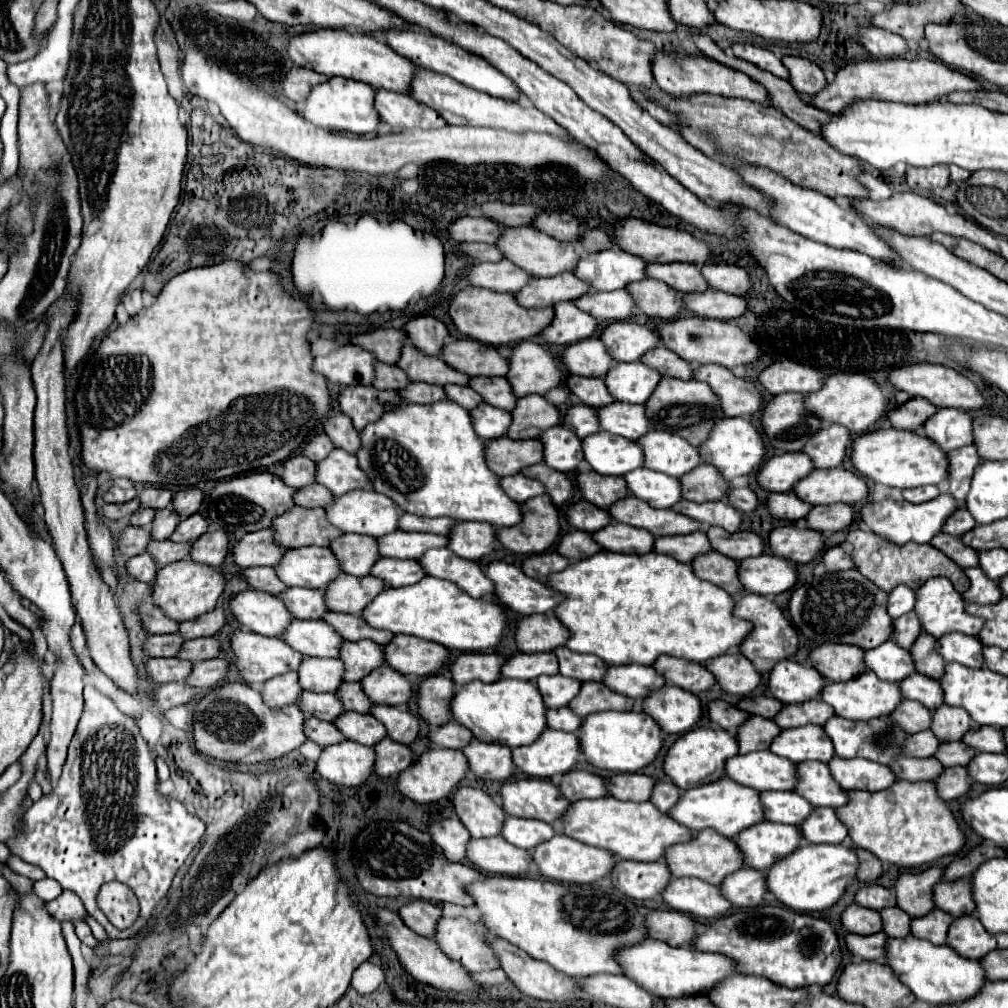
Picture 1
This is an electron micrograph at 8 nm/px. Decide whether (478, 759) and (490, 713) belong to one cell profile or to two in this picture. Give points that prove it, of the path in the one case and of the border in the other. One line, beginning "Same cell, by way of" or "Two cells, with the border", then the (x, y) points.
Two cells, with the border (474, 739), (477, 739), (481, 742), (494, 743), (494, 745), (502, 744), (503, 746), (509, 746), (509, 748), (512, 749)

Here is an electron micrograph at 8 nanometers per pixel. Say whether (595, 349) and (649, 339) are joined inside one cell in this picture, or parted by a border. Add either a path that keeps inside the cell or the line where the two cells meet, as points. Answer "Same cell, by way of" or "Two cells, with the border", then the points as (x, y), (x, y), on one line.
Two cells, with the border (599, 334), (601, 340), (605, 343), (607, 350), (609, 350), (609, 354), (613, 356), (613, 358), (616, 360), (616, 363)

